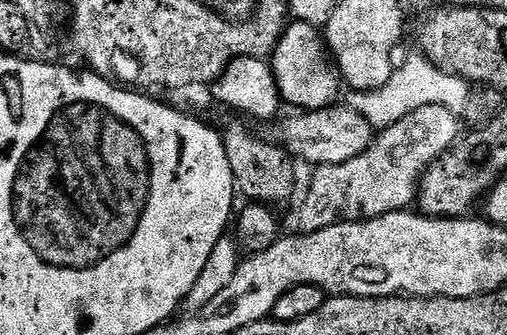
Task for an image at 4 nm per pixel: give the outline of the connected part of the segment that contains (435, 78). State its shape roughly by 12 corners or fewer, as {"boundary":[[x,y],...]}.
{"boundary":[[425,55],[401,61],[384,87],[351,91],[376,130],[422,106],[465,113],[472,91]]}

